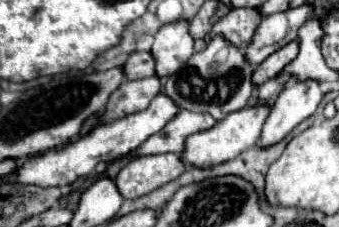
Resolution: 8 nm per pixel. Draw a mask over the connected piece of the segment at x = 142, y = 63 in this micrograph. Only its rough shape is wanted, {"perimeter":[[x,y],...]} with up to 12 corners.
{"perimeter":[[131,53],[125,61],[127,79],[155,75],[151,53]]}

